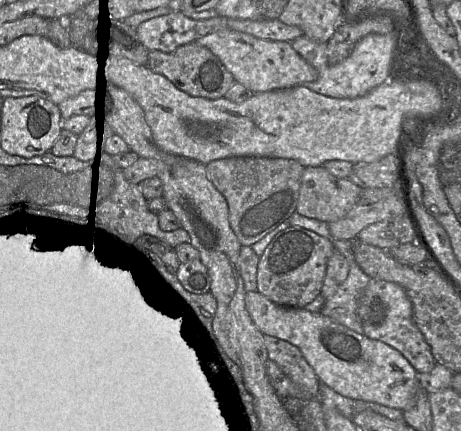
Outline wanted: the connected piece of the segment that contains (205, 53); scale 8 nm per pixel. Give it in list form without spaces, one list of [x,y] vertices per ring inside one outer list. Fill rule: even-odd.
[[[189,43],[177,48],[172,53],[150,51],[147,66],[155,73],[164,76],[179,90],[193,97],[219,99],[236,82],[217,56],[208,48],[197,43]]]

